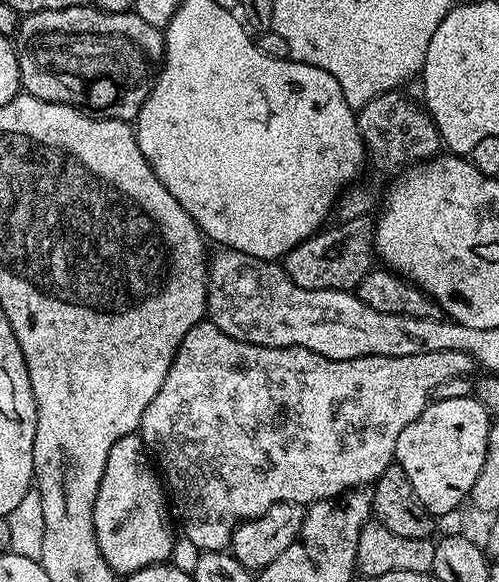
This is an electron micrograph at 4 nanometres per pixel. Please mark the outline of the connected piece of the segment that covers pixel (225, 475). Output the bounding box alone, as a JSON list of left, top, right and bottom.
[139,320,474,552]

